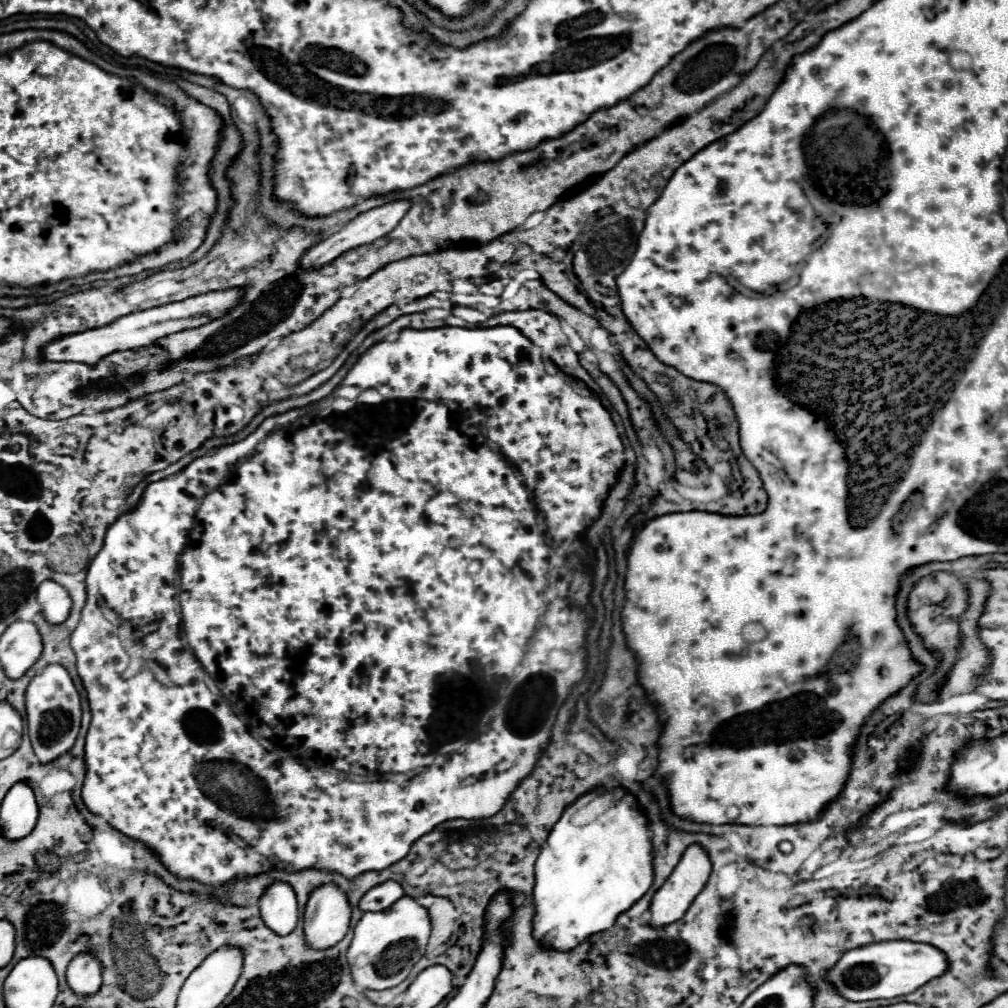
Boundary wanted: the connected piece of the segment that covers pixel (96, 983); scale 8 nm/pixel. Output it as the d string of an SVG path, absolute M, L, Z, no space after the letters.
M80 952L68 964L66 980L76 994L90 996L102 984L102 962L92 952Z

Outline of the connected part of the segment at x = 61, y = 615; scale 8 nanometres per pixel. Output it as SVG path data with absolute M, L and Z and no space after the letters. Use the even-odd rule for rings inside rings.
M44 580L38 586L38 604L42 608L44 618L52 624L64 622L66 616L70 614L70 608L72 608L72 600L70 600L68 590L54 580Z

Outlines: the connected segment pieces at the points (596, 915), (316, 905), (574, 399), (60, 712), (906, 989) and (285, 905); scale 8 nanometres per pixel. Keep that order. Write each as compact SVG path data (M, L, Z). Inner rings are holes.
M614 788L612 794L620 800L616 806L606 810L600 818L586 826L572 826L570 816L586 806L592 798L596 798L598 790L592 790L580 796L574 804L570 804L558 824L552 828L548 836L548 846L540 852L536 860L536 880L534 880L534 936L542 940L542 944L556 950L570 950L578 946L584 938L594 932L608 930L618 914L626 912L632 904L636 904L654 882L654 856L652 856L652 832L648 830L648 818L638 808L636 796L626 788Z
M322 884L310 892L304 910L304 932L312 948L338 944L350 928L350 900L338 884Z
M442 326L442 328L428 328L428 330L414 330L414 328L404 328L404 330L402 330L402 332L400 332L400 334L398 334L398 338L396 338L396 340L382 340L382 342L376 342L376 344L374 344L374 346L370 346L370 348L368 348L368 350L366 350L366 352L364 352L364 354L362 354L362 356L360 356L360 358L358 358L358 360L356 360L356 364L354 364L354 366L352 366L352 368L350 368L350 372L348 372L348 374L346 374L346 378L344 378L344 382L342 382L342 383L341 383L341 384L343 384L343 385L348 385L348 386L360 386L360 388L374 388L374 386L379 386L379 385L383 385L383 384L386 384L386 386L390 386L390 387L391 387L391 388L394 388L394 390L397 390L397 392L398 392L398 393L399 393L399 394L403 394L403 398L402 398L402 399L404 399L404 400L386 400L386 402L382 402L382 404L374 404L374 406L368 406L368 404L360 404L360 402L350 402L350 400L342 400L342 398L340 398L340 400L332 400L332 396L330 396L330 398L324 398L324 400L320 400L320 402L314 402L314 404L310 404L310 408L312 408L312 410L310 410L310 412L308 412L308 408L294 408L294 410L288 410L288 412L284 412L284 414L276 414L276 416L270 416L270 418L266 418L266 420L264 420L264 422L262 422L262 424L260 424L260 426L258 426L258 428L256 428L256 430L254 430L254 432L252 432L252 434L250 434L250 436L246 436L246 438L244 438L244 440L240 440L240 442L234 442L234 444L228 444L228 446L218 446L218 448L216 448L216 450L214 450L214 452L212 452L212 454L206 454L206 456L200 456L200 458L196 458L196 460L192 460L192 462L190 462L190 464L188 464L188 466L186 466L186 468L184 468L184 470L180 470L180 472L178 472L178 474L174 474L174 476L170 476L170 478L164 478L164 480L158 480L158 482L152 482L152 484L148 484L148 486L146 486L146 488L144 488L144 494L142 494L142 498L140 498L140 502L138 502L138 504L136 504L136 506L134 506L134 508L132 508L132 510L128 510L128 512L124 512L124 514L120 514L120 516L118 516L118 518L116 518L116 520L114 520L114 524L110 524L110 526L108 526L108 530L106 530L106 536L104 536L104 546L102 546L102 550L100 550L100 552L98 552L98 554L96 554L96 556L94 556L94 558L92 558L92 562L90 562L90 566L88 566L88 574L86 574L86 590L88 590L88 600L86 600L86 606L84 606L84 610L82 610L82 618L80 618L80 624L78 624L78 626L76 626L76 630L74 630L74 632L72 632L72 638L70 638L70 644L72 644L72 650L74 650L74 652L76 652L76 664L78 664L78 674L80 674L80 676L82 676L82 682L84 682L84 688L86 688L86 692L88 692L88 700L90 700L90 712L92 712L92 722L90 722L90 730L88 730L88 736L86 736L86 748L84 748L84 752L86 752L86 764L88 764L88 774L86 774L86 780L84 780L84 788L82 788L82 800L84 800L84 804L86 804L86 806L88 806L88 810L90 810L90 812L92 812L92 814L98 814L98 816L102 816L102 818L104 818L104 820L106 820L106 822L108 822L108 824L112 824L112 826L114 826L114 828L116 828L116 830L120 830L120 832L122 832L122 834L126 834L126 836L130 836L130 838L134 838L134 840L140 840L140 842L144 842L144 844L146 844L146 846L150 846L150 848L152 848L152 850L154 850L154 852L158 852L158 854L160 854L160 858L162 858L162 862L164 862L164 864L166 864L166 868L168 868L168 870L170 870L170 872L172 872L172 874L176 874L176 876L178 876L178 878L194 878L194 880L200 880L200 882L206 882L206 884L214 884L214 882L224 882L224 884L230 884L230 882L234 882L234 878L236 878L236 876L254 876L254 874L260 874L260 872L264 872L264 870L268 870L268 868L270 868L270 866L276 866L276 868L284 868L284 870L288 870L288 872L296 872L296 870L306 870L306 868L320 868L320 870L330 870L330 872L338 872L338 874L342 874L342 876L346 876L346 878L354 878L354 876L358 876L358 874L362 874L362 872L368 872L368 870L382 870L382 868L388 868L388 866L392 866L392 864L394 864L394 862L398 862L398 860L402 860L402 858L404 858L404 856L406 856L406 854L408 854L408 850L410 850L410 846L412 846L412 842L416 842L416 840L418 840L418 838L420 838L420 836L424 836L424 834L428 834L428 832L430 832L430 830L434 830L434 828L436 828L436 826L438 826L438 824L442 824L442 822L446 822L446 820L454 820L454 818L490 818L490 816L494 816L494 814L496 814L496 812L500 812L500 810L502 810L502 806L504 806L504 802L506 802L506 800L508 800L508 796L510 796L510 792L514 792L514 788L516 788L516 786L518 786L518 784L520 784L520 782L522 782L522 780L524 780L524 778L526 778L526 776L530 776L530 772L532 772L532 770L534 770L534 764L536 764L536 762L538 762L538 758L540 758L540 756L542 756L542 754L544 754L544 752L546 752L546 748L548 748L548 744L550 744L550 728L552 728L552 724L554 724L554 718L556 718L556 714L558 714L558 710L560 710L560 706L561 706L561 704L562 704L562 703L563 703L563 702L564 702L564 701L565 701L565 700L566 700L566 698L568 698L568 695L569 695L569 694L570 694L570 692L571 692L571 690L572 690L572 688L574 688L574 686L576 686L576 684L580 684L580 681L581 681L581 680L582 680L582 678L584 678L584 674L586 674L586 664L588 664L588 662L586 662L586 660L588 660L588 652L586 652L586 634L588 634L588 628L590 628L590 624L592 624L592 622L594 622L594 606L592 606L592 602L590 602L590 594L592 594L592 564L594 564L594 558L592 558L592 556L588 556L588 548L586 548L586 544L584 544L584 536L583 536L583 535L584 535L584 533L585 533L585 532L586 532L586 530L588 530L588 528L590 528L590 526L592 526L592 524L594 524L594 522L596 522L596 520L598 520L598 516L600 516L600 514L602 514L602 506L604 506L604 500L606 500L606 498L608 498L608 494L610 494L610 488L612 488L612 486L614 486L614 484L616 484L616 482L618 482L618 474L620 474L620 470L622 470L622 468L624 468L624 462L626 462L626 458L624 458L624 444L622 444L622 440L620 440L620 436L618 436L618 430L616 430L616 426L614 426L614 420L612 420L612 416L610 416L610 412L608 412L608 410L606 410L606 408L604 408L604 406L602 406L602 402L600 402L600 398L598 398L598 396L594 396L594 394L592 394L592 392L590 392L590 390L588 390L588 388L586 388L586 384L582 384L582 382L580 382L580 380L576 380L576 378L572 378L572 376L568 376L568 374L564 374L564 372L562 372L562 370L560 370L560 368L558 368L558 366L554 366L554 364L552 364L552 362L550 362L550 360L548 360L548 358L546 358L546 356L544 356L544 354L542 354L542 350L540 350L540 348L538 348L538 346L536 346L536 344L534 344L534 342L532 342L532 340L530 340L530 338L526 338L526 336L524 336L524 334L522 334L522 332L518 332L518 330L516 330L516 328L514 328L514 326L492 326L492 328L454 328L454 326ZM450 408L460 408L460 410L458 410L458 412L466 412L466 416L470 416L470 424L478 424L478 426L484 426L484 428L488 428L488 432L486 432L486 436L488 436L488 438L490 438L490 442L494 442L494 444L496 444L496 446L498 446L498 450L500 450L500 452L502 452L502 454L504 454L504 456L506 456L506 458L504 458L504 456L502 456L502 454L500 454L500 452L496 452L496 450L492 450L492 448L490 448L490 446L488 446L488 444L486 444L486 438L484 438L484 436L482 436L482 432L480 432L480 428L478 428L478 426L458 426L458 424L464 424L464 422L462 422L462 420L460 420L460 416L458 416L458 414L456 414L456 412L454 412L454 410L450 410ZM334 424L342 424L342 430L338 430L338 428L336 428L336 426L334 426ZM238 448L256 448L256 452L254 452L254 454L252 454L252 456L250 456L250 458L248 458L248 460L244 460L244 462L242 462L242 464L240 464L240 468L238 468L238 472L236 472L236 474L234 474L234 478L232 478L232 480L230 480L230 482L226 482L226 484L222 484L222 483L223 483L223 479L224 479L224 478L225 478L225 476L227 476L227 475L228 475L228 474L229 474L229 472L230 472L230 466L232 466L232 464L234 464L234 462L236 462L236 460L240 460L240 458L236 458L236 450L238 450ZM200 498L202 498L202 500L200 500L200 502L198 502L198 504L200 504L200 508L198 508L198 510L196 510L196 514L194 514L194 500L198 500L198 499L200 499ZM538 510L540 510L540 516L542 516L542 518L544 518L544 520L546 520L546 527L545 527L545 535L546 535L546 536L547 536L547 537L548 537L548 538L549 538L549 539L550 539L550 540L551 540L551 541L554 541L554 542L556 542L556 546L554 546L554 548L558 548L558 546L560 546L560 548L562 548L562 550L568 550L568 549L570 549L570 552L562 552L562 554L564 554L564 556L562 556L562 558L564 558L564 560L566 560L566 564L564 564L564 566L562 566L562 568L556 568L556 570L550 570L550 562L548 562L548 556L550 556L550 546L548 546L548 544L546 544L546 536L544 536L544 530L542 530L542 528L540 528L540 524L538 524ZM110 610L112 610L112 612L114 612L114 614L116 614L116 616L118 616L118 618L122 618L122 620L128 620L128 622L130 622L130 624L134 624L134 626L144 626L144 624L152 624L152 622L158 622L158 624L160 624L160 628L158 628L158 630L156 630L156 632L150 632L150 634L144 634L144 632L142 632L142 634L138 634L138 630L136 630L136 634L134 634L134 636L136 636L136 638L138 638L138 640L142 640L142 644L144 644L144 646L142 646L142 648L144 648L144 652L146 652L146 656L148 656L148 658L152 658L152 660L156 660L156 662L158 662L158 664L160 664L160 666L164 666L164 668L166 668L166 672L168 672L168 676L170 676L170 680L172 680L172 686L164 686L164 684L160 684L160 682L158 682L158 680L152 680L152 676L150 676L150 672L148 672L148 670L142 670L142 672L140 672L140 674L136 674L136 676L132 676L132 678L124 678L124 672L126 672L126 670L128 670L128 664L130 664L130 656L128 656L128 652L126 652L126 650L124 650L124 648L122 648L122 638L120 638L120 634L118 634L118 626L120 626L120 624L122 624L122 622L118 622L118 620L116 620L116 616L114 616L114 618L110 618L110 620L108 620L108 618L106 618L106 614L108 614L108 612L110 612ZM180 620L182 620L182 622L184 622L184 632L186 632L186 638L188 638L188 644L190 644L190 648L192 648L192 650L194 650L194 656L196 656L196 660L198 660L198 662L200 662L200 664L202 664L202 666L204 666L204 670L206 670L206 672L208 672L208 674L210 674L210 676L212 676L212 670L214 670L214 678L216 678L216 672L218 672L218 686L220 686L220 692L222 692L222 694L214 694L214 692L210 692L210 690L208 690L208 688L184 688L184 686L182 686L182 684L206 684L206 682L204 682L204 680L202 680L202 676L198 676L198 674L200 674L200 672L190 672L190 678L184 678L184 666L186 666L186 660L194 660L194 656L190 656L190 650L188 650L188 648L186 648L186 646L184 646L184 644L182 644L182 640L180 640L180 634L178 634L178 624L180 624ZM446 672L449 672L449 686L450 686L450 687L449 687L449 694L442 694L442 674L446 674ZM508 687L510 687L510 688L514 688L514 698L512 698L512 706L510 706L510 710L508 710L508 712L506 712L506 716L498 716L498 718L496 718L496 720L494 720L494 716L492 716L492 712L490 712L490 708L492 708L492 706L494 706L494 700L496 700L496 698L498 698L498 694L496 694L496 692L497 692L497 691L498 691L498 689L499 689L499 688L500 688L500 690L508 690L508 689L509 689L509 688L508 688ZM226 696L236 696L236 698L240 698L240 702L242 702L242 704L244 704L244 708L242 708L242 712L250 712L250 718L254 718L254 720L256 720L256 718L258 718L258 720L262 720L262 718L266 718L266 728L268 728L268 730L272 730L272 734L274 734L274 736L270 736L270 738L268 738L268 740L270 740L270 742L272 742L272 744L274 744L274 748L276 748L276 750L280 750L280 752L276 752L276 750L272 750L272 752L270 752L270 750L266 750L266 748L264 748L264 746L262 746L262 744L260 744L260 742L258 742L258 740L256 740L256 738L254 738L254 736L252 736L252 734L250 734L250 732L248 732L248 726L246 726L246 722L244 722L244 720L242 720L242 718L240 718L240 716L238 716L238 714L236 714L236 712L234 712L234 710L232 710L232 706L230 706L230 702L228 702L228 700L226 700ZM250 700L256 700L256 704L258 704L258 708L260 708L260 710L254 710L254 706L252 706L252 702L250 702ZM466 742L470 742L470 744L468 744L468 746L466 746L466 752L464 752L464 754L456 754L456 752L454 752L454 750L460 750L460 748L462 748L462 746L464 746L464 744L466 744ZM446 750L448 750L448 754L454 754L454 756L450 756L450 758L448 758L448 760L446 760L446 764L444 764L444 766L430 766L430 768L426 768L426 766L428 766L428 764L430 764L430 762L432 762L432 760L430 760L430 754L432 754L432 752L440 752L440 754L444 754L444 752L446 752ZM420 768L426 768L426 770L424 770L424 772L420 772L420 774L418 774L418 776L414 776L414 778L410 778L410 780L406 780L406 782L404 782L404 784L402 784L402 786L396 786L396 784L392 784L392 782L391 782L391 781L389 781L389 780L376 780L376 781L374 781L374 782L366 782L366 779L363 779L363 778L359 778L359 777L357 777L357 776L355 776L355 775L353 775L353 774L388 774L388 772L400 772L400 774L402 774L402 772L412 772L412 770L420 770ZM210 820L216 820L216 822L220 822L220 824L224 824L224 826L206 826L206 822L210 822Z
M50 664L40 674L36 674L26 688L26 716L28 730L34 752L42 764L52 762L74 746L74 740L80 730L80 694L62 664Z
M894 940L878 942L846 952L834 970L828 974L828 980L846 996L848 1000L874 1000L874 998L898 998L912 994L916 988L928 984L934 978L940 978L948 970L948 958L944 952L930 944Z
M286 882L270 884L260 898L260 914L268 928L278 934L288 934L296 928L298 922L298 906L296 894Z

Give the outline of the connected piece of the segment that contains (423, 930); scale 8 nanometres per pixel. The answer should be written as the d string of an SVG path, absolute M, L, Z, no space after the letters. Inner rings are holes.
M402 896L388 910L366 912L354 928L354 938L348 948L348 964L354 982L360 988L384 990L400 984L412 966L426 954L426 944L432 932L428 910L410 896Z

